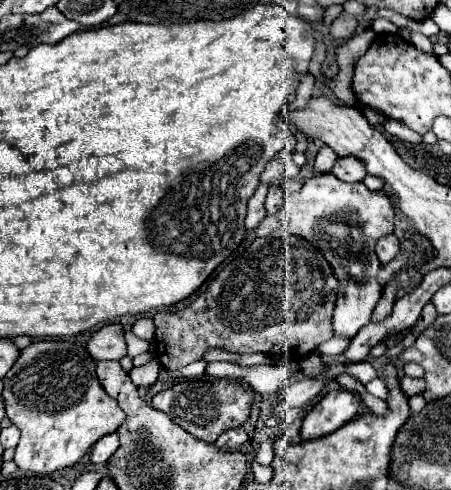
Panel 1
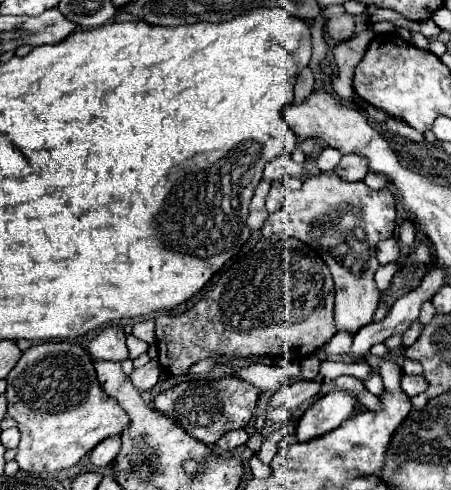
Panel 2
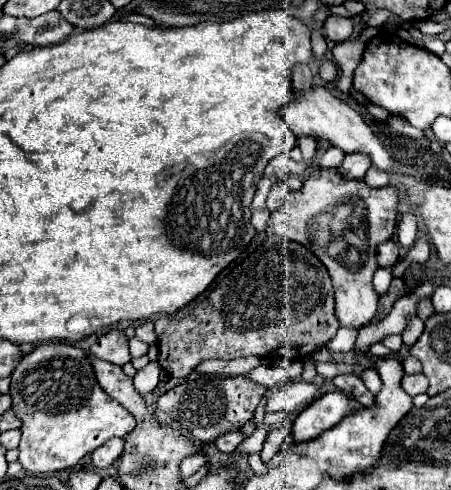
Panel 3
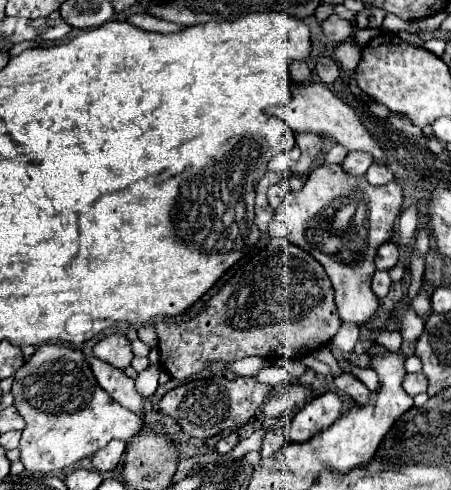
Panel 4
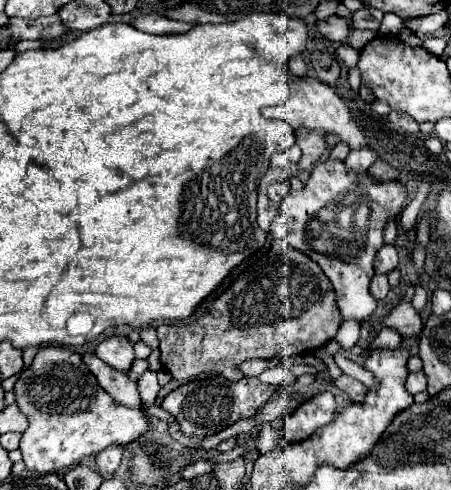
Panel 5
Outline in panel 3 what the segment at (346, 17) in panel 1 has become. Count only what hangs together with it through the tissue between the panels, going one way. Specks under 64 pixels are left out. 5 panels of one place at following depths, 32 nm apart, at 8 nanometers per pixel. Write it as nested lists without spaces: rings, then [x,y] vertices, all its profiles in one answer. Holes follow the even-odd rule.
[[[332,14],[324,22],[324,36],[332,42],[344,42],[352,36],[352,32],[354,32],[354,26],[352,26],[352,20],[348,18]]]

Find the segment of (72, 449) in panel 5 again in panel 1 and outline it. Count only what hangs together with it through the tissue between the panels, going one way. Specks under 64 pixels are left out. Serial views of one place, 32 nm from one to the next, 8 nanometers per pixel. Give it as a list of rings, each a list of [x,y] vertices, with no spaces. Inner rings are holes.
[[[40,340],[24,348],[16,364],[4,376],[2,398],[6,402],[6,416],[22,434],[16,446],[14,462],[18,464],[18,468],[36,474],[48,474],[74,466],[96,444],[96,440],[106,434],[118,432],[120,424],[126,420],[118,402],[110,398],[100,386],[96,378],[96,362],[88,354],[88,350],[80,344],[64,340]]]

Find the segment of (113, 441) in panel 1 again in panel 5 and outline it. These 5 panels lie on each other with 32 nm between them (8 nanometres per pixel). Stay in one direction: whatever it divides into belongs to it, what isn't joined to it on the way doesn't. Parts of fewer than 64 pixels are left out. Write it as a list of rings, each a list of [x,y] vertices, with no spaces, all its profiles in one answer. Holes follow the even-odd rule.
[[[110,446],[96,456],[96,464],[102,474],[114,474],[120,468],[120,460],[122,460],[122,448],[118,448],[118,446],[114,446],[114,448]]]

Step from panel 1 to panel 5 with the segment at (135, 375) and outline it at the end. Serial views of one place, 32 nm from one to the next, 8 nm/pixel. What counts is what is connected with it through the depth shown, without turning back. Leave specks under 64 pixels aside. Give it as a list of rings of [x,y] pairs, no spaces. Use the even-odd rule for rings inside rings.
[[[146,370],[146,372],[140,376],[140,380],[138,380],[138,392],[140,392],[140,396],[142,396],[142,404],[146,406],[146,410],[148,410],[152,416],[160,418],[160,420],[166,422],[166,424],[172,424],[172,422],[176,422],[176,418],[174,418],[172,414],[164,412],[162,408],[154,406],[156,396],[158,396],[158,390],[160,390],[160,384],[158,384],[156,372]]]

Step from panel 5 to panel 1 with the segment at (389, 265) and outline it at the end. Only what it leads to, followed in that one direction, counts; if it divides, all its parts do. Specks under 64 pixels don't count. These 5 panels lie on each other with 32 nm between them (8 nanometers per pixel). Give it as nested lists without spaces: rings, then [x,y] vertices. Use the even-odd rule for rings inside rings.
[[[394,234],[380,238],[378,244],[376,244],[376,256],[378,256],[380,264],[388,264],[390,260],[396,258],[398,252],[400,252],[400,242]]]

